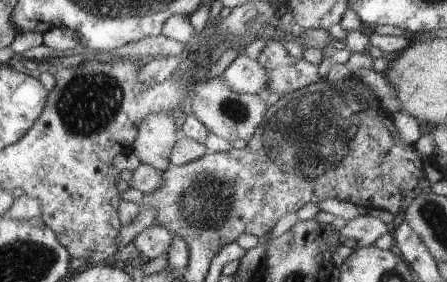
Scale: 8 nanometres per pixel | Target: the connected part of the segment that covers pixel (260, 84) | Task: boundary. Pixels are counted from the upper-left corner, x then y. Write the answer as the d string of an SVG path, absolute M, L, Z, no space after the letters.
M241 55L222 72L223 80L238 93L265 97L268 90L268 70L257 59Z

